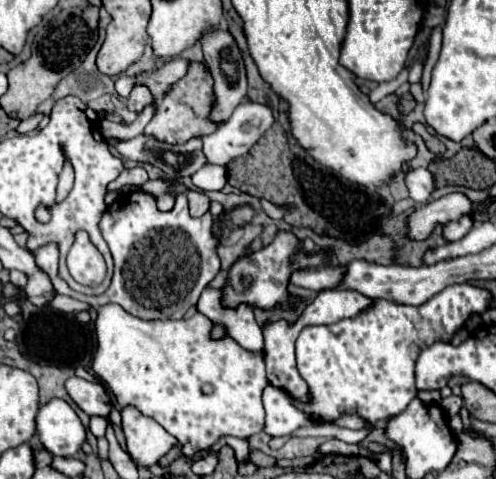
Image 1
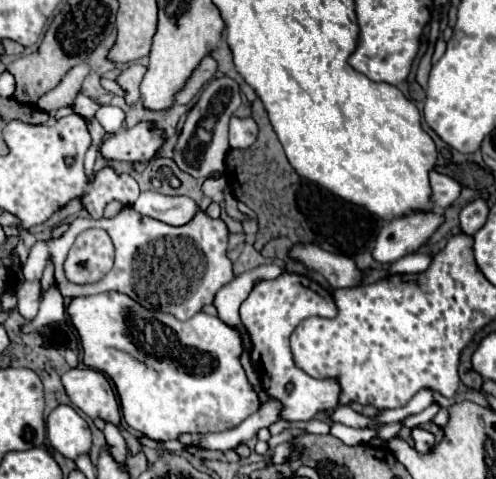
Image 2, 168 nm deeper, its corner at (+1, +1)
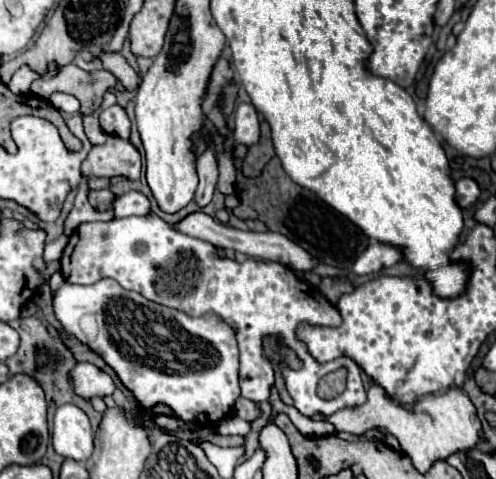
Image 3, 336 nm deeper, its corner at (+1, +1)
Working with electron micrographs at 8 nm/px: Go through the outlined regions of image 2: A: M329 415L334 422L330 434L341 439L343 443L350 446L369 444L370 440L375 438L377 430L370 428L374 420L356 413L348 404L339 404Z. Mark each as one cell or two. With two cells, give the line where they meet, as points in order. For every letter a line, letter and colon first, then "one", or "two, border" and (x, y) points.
A: two, border (334, 423), (339, 422), (354, 427), (369, 427)

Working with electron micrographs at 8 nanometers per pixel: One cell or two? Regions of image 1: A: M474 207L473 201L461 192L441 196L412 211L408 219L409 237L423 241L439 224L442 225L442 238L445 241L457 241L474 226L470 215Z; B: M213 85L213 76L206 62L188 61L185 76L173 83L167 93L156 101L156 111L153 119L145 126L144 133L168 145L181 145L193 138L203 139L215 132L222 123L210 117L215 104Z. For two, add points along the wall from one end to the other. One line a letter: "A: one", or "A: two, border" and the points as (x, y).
A: two, border (469, 215), (463, 215), (459, 219), (447, 221), (442, 225)
B: one

